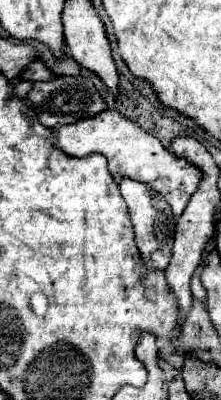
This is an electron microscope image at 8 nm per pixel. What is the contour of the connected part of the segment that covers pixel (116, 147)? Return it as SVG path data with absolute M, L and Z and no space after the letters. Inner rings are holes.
M106 110L102 114L96 114L94 118L56 128L56 146L68 156L76 158L88 156L90 152L104 154L108 158L108 168L112 176L128 176L132 180L152 186L156 192L166 196L176 216L184 212L186 204L202 182L202 174L200 170L196 170L196 166L192 166L186 158L178 158L176 154L172 154L160 144L154 134L146 132L140 124L126 118L118 110Z

